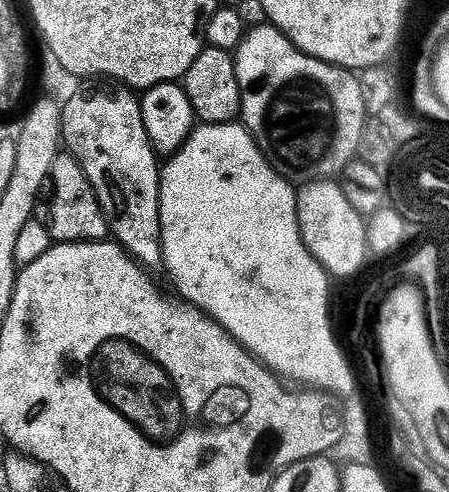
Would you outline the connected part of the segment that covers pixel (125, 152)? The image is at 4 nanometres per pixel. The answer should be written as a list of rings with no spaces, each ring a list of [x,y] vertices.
[[[126,86],[107,87],[111,88],[75,92],[66,97],[62,143],[85,170],[107,217],[110,235],[119,247],[148,269],[160,267],[163,264],[163,219],[159,209],[161,160],[145,130],[140,97]]]

